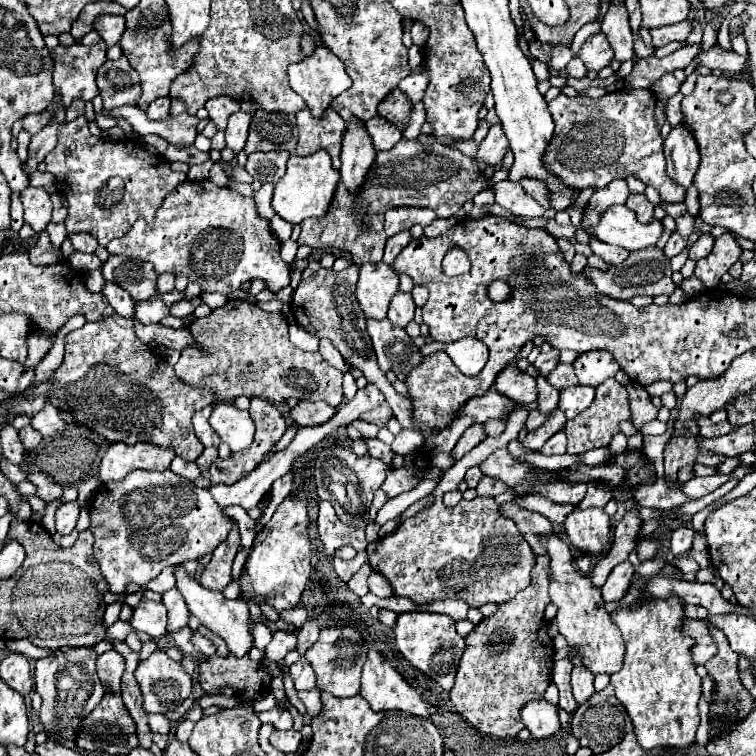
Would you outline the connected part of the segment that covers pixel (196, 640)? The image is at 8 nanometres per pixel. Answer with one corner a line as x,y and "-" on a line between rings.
194,632
194,634
192,634
192,644
196,646
196,650
200,650
200,652
202,652
202,654
206,654
206,656
212,656
212,654
216,652
216,646
214,646
208,638
200,636
198,632

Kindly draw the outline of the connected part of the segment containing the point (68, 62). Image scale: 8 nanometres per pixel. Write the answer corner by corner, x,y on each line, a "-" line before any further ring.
98,42
96,46
82,46
74,44
70,48
58,46
54,50
54,86
60,92
60,104
68,108
74,98
80,98
84,102
92,100
98,90
96,90
96,70
106,62
106,46
104,42

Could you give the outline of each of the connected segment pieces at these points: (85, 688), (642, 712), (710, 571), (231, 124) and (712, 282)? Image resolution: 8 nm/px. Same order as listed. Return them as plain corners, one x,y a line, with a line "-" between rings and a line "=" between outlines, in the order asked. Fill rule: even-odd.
66,648
36,660
34,666
34,686
44,700
40,708
40,722
46,730
52,728
60,738
70,742
76,736
76,726
80,726
80,720
84,720
84,716
88,716
94,706
100,704
106,692
96,674
96,658
98,654
94,648
=
672,594
666,600
634,600
630,606
620,606
610,614
626,644
624,666
618,674
610,676
610,684
632,718
634,734
642,748
690,746
700,724
698,700
702,678
696,674
690,654
694,640
682,634
684,606
684,600
=
706,568
700,569
696,573
695,580
699,583
712,583
714,584
719,590
721,590
721,585
723,581
720,577
717,577
713,568
=
236,112
232,114
232,118
228,120
228,128
226,128
226,146
234,152
240,152
246,144
248,138
248,126
250,126
252,114
250,112
=
724,234
716,238
714,250
696,262
694,276
706,286
706,288
716,288
722,280
722,276
730,270
732,264
738,262
742,248
736,244
734,234

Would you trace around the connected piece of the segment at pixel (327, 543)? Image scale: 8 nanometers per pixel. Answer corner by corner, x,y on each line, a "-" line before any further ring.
320,502
320,512
318,512
318,534
320,540
324,542
324,548
328,556
334,556
334,552
342,546
352,546
356,550
366,550
366,534
362,528
350,528
346,526
334,512
330,502

